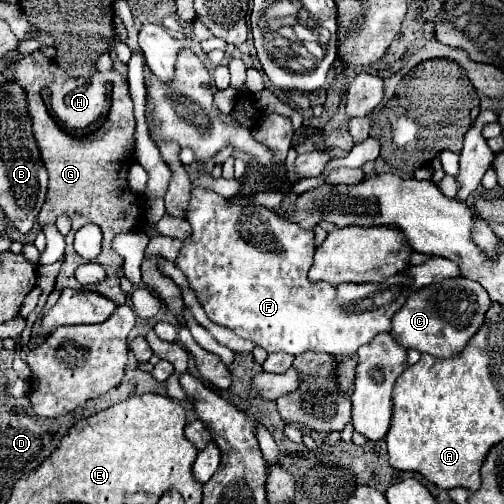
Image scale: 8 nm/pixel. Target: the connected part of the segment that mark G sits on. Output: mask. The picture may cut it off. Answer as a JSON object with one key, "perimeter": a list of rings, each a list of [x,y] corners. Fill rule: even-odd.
{"perimeter":[[[38,50],[34,54],[28,54],[20,60],[14,62],[16,70],[12,80],[16,80],[18,84],[22,84],[22,88],[28,94],[28,108],[30,108],[30,118],[32,118],[32,126],[34,126],[34,138],[38,142],[42,160],[48,168],[48,176],[50,176],[50,188],[48,188],[48,202],[44,204],[44,208],[40,210],[38,222],[40,226],[54,222],[62,212],[70,212],[72,214],[72,230],[66,236],[66,258],[64,264],[60,268],[60,274],[56,278],[56,290],[64,290],[64,288],[88,288],[92,292],[100,292],[102,296],[108,296],[116,306],[126,304],[128,294],[124,294],[120,290],[120,282],[116,276],[116,268],[122,264],[122,258],[112,250],[112,238],[118,232],[128,232],[136,228],[136,221],[140,214],[144,214],[140,206],[146,206],[146,202],[142,195],[130,192],[128,188],[128,164],[118,164],[118,162],[130,162],[128,158],[128,150],[134,144],[134,112],[132,112],[132,100],[128,94],[128,82],[116,74],[110,72],[110,84],[112,84],[112,104],[110,104],[110,112],[104,118],[102,126],[94,132],[76,136],[66,132],[64,128],[60,128],[54,118],[48,114],[46,104],[42,102],[40,92],[44,90],[44,54]],[[84,224],[96,224],[100,226],[102,234],[104,234],[104,242],[102,242],[102,252],[98,254],[96,262],[104,266],[106,270],[106,280],[100,284],[92,284],[92,286],[82,286],[76,282],[74,278],[74,270],[88,262],[82,256],[76,254],[76,250],[72,248],[72,240],[78,228],[82,228]]]}

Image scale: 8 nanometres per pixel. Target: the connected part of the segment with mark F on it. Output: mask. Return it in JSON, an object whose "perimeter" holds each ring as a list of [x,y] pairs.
{"perimeter":[[[192,192],[186,210],[186,220],[192,226],[192,234],[184,238],[178,252],[176,266],[186,274],[190,288],[196,292],[206,316],[232,330],[244,340],[252,340],[266,352],[302,354],[306,350],[328,352],[336,356],[354,354],[360,346],[368,344],[376,334],[388,332],[392,314],[404,304],[404,300],[422,286],[440,282],[444,278],[460,276],[458,264],[446,258],[432,258],[426,264],[410,266],[406,272],[388,280],[388,284],[340,284],[310,282],[308,270],[316,252],[314,230],[304,230],[296,222],[288,222],[282,212],[274,212],[266,206],[242,206],[232,204],[216,192]]]}

